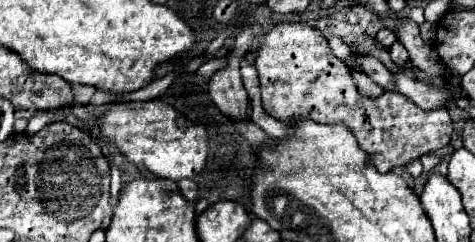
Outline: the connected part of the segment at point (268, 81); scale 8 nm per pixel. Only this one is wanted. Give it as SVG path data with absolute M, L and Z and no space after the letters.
M288 22L278 24L274 30L264 34L260 48L256 50L256 70L260 74L260 92L262 92L262 108L268 116L284 122L284 124L296 124L300 120L314 120L318 124L346 124L348 130L356 136L360 148L370 156L370 164L376 166L380 172L390 172L398 166L408 164L414 158L420 158L428 152L440 150L448 146L452 136L452 118L446 108L436 110L422 110L414 106L412 100L402 96L400 92L384 92L378 98L366 98L358 94L358 88L352 80L350 68L342 64L326 44L324 36L310 28L304 22Z

